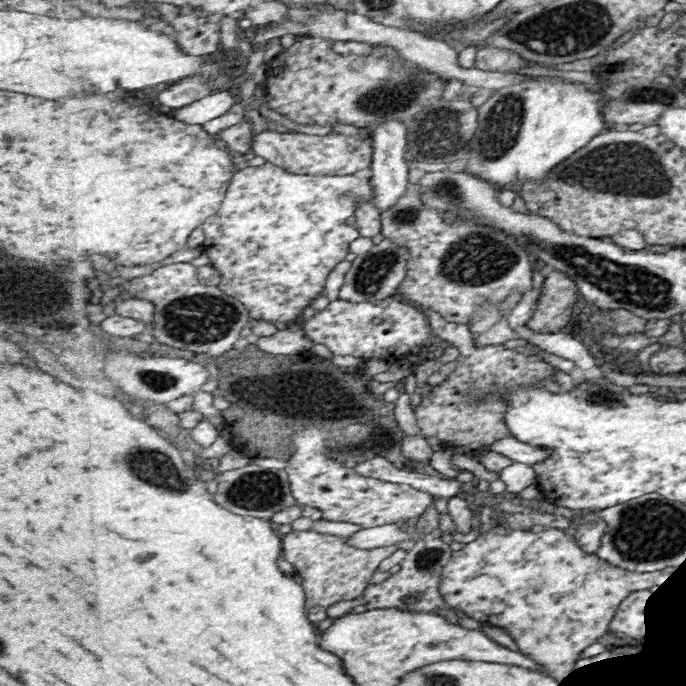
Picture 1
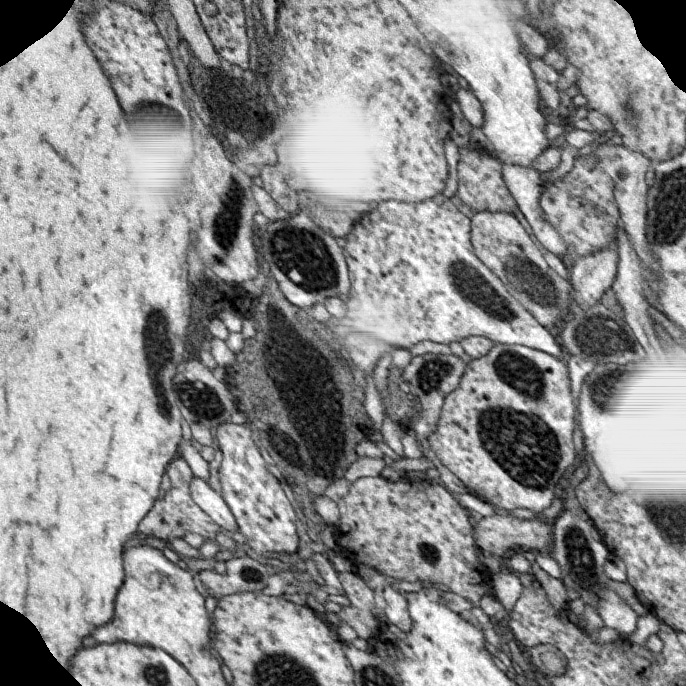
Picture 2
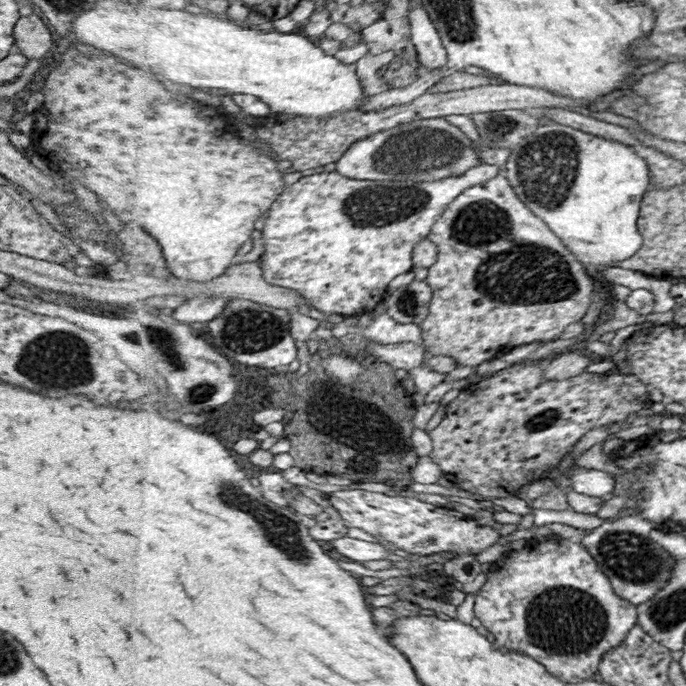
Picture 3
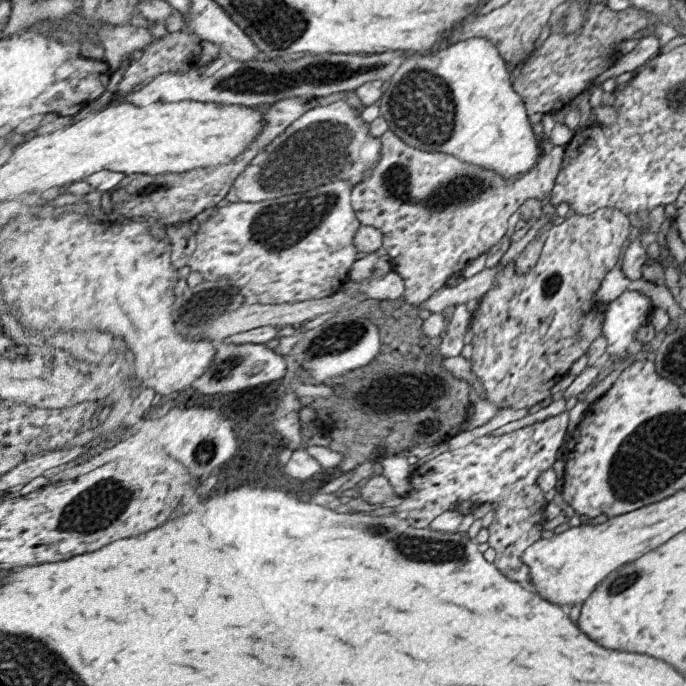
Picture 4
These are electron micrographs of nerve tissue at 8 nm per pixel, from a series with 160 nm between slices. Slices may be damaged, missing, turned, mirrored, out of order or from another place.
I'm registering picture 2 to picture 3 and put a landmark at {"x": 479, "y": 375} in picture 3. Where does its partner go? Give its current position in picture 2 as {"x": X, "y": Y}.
{"x": 425, "y": 476}

